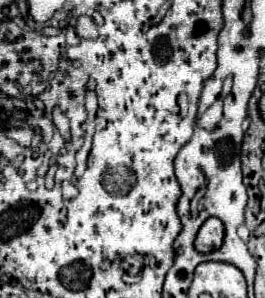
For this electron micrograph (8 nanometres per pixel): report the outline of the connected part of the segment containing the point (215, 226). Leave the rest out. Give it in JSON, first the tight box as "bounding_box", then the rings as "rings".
{"bounding_box":[195,218,225,252],"rings":[[[219,218],[205,220],[197,232],[195,250],[197,252],[213,252],[213,250],[221,248],[223,234],[225,234],[225,228],[223,228],[223,222]]]}

